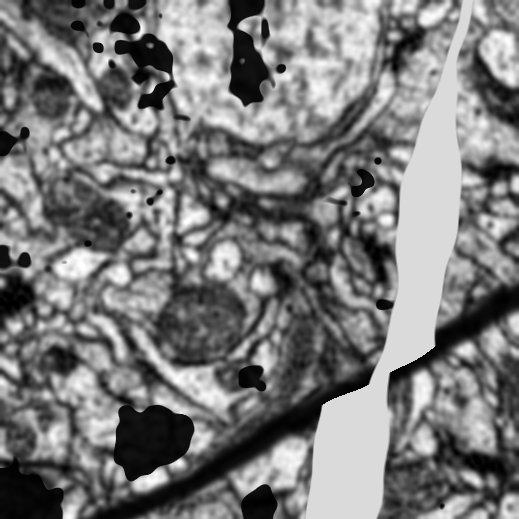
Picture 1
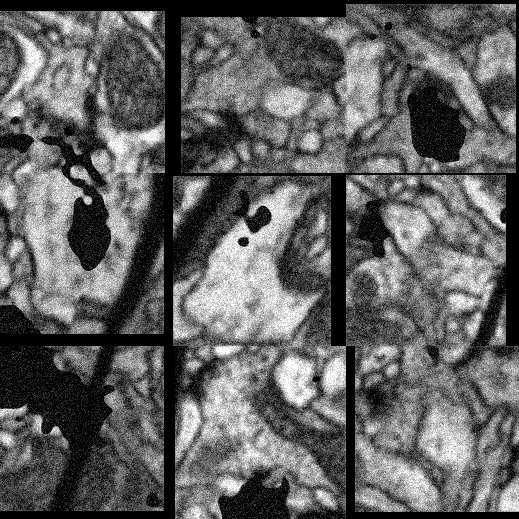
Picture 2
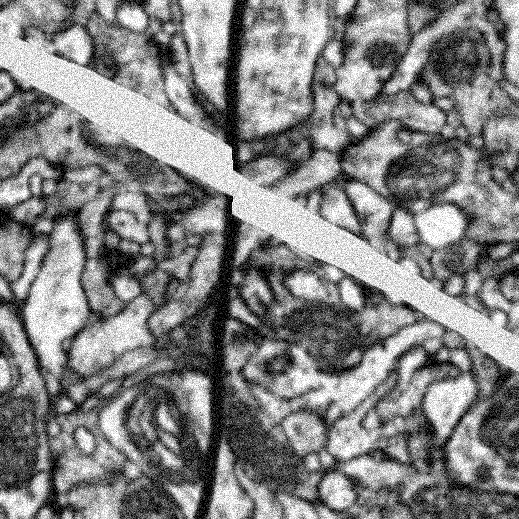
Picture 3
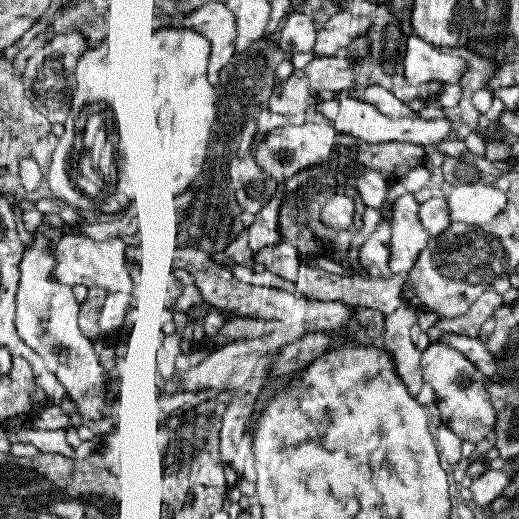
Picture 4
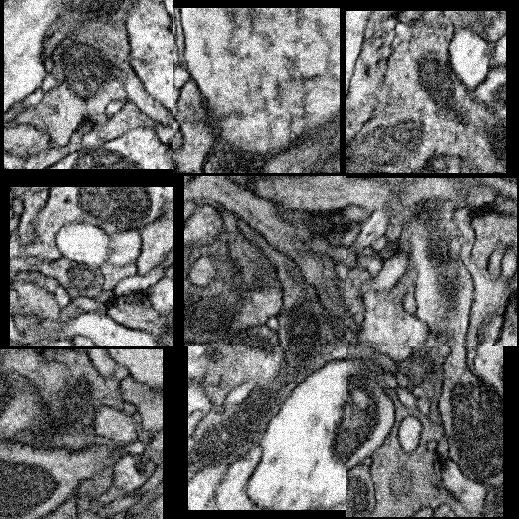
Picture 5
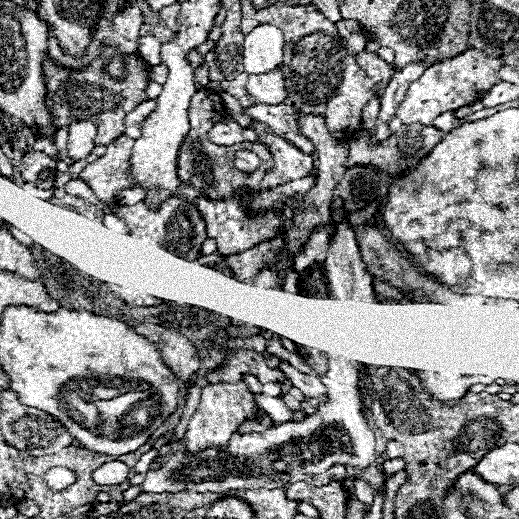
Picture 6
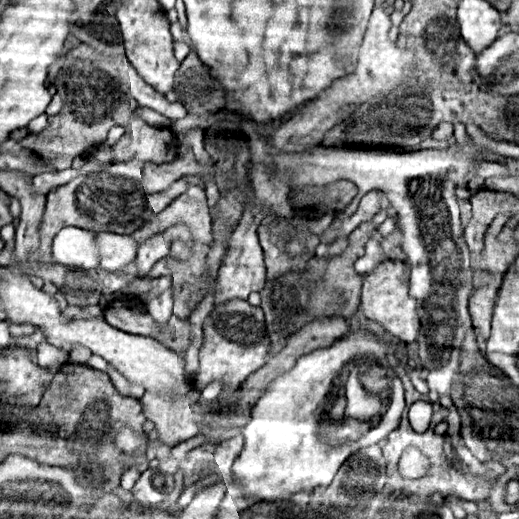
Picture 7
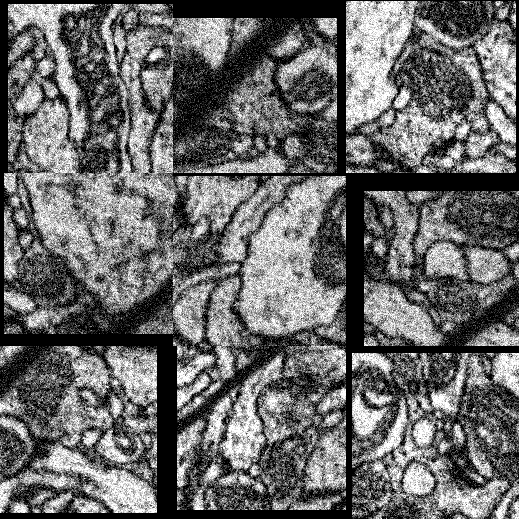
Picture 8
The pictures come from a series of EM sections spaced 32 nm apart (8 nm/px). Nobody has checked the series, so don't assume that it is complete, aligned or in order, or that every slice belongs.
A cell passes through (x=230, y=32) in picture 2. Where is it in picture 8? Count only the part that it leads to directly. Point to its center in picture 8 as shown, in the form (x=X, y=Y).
(x=354, y=150)

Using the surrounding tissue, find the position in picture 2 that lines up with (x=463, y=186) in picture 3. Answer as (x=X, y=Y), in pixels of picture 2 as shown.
(x=261, y=63)

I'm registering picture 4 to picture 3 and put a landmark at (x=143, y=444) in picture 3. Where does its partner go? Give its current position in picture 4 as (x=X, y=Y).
(x=78, y=149)

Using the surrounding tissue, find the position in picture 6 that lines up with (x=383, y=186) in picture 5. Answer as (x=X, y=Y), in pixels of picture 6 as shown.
(x=351, y=391)

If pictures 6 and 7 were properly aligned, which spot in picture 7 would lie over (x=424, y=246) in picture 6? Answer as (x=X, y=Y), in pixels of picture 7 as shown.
(x=298, y=91)

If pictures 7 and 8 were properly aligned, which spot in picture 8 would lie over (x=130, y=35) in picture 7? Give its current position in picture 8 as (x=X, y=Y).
(x=488, y=66)

